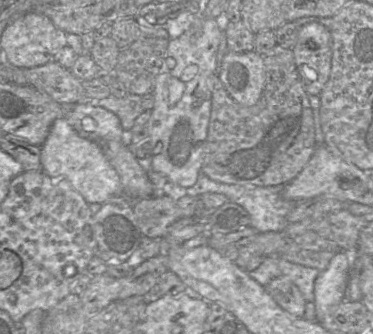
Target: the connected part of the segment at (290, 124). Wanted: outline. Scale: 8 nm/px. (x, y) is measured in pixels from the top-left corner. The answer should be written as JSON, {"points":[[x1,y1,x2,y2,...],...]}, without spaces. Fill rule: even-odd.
{"points":[[275,45,262,56,265,86,260,99,253,106,243,106,234,101,218,74,212,79,211,114,201,172,213,181,260,187,285,185,303,170,317,147,313,111,297,71,292,48]]}

